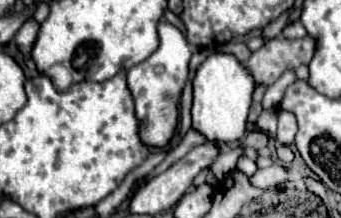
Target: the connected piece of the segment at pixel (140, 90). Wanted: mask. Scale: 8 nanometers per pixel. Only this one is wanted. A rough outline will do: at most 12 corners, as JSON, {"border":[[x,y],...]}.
{"border":[[158,25],[158,49],[128,69],[142,141],[162,149],[178,129],[192,53]]}

